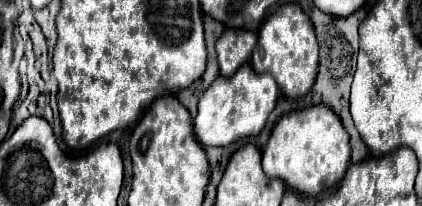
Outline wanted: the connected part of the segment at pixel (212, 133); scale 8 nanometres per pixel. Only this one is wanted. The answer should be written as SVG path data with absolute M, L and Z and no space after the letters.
M241 66L235 76L223 78L219 76L201 96L199 112L193 122L193 134L201 146L229 146L231 142L247 136L257 136L269 114L273 112L279 100L279 86L271 78L271 74L255 74L251 66Z

